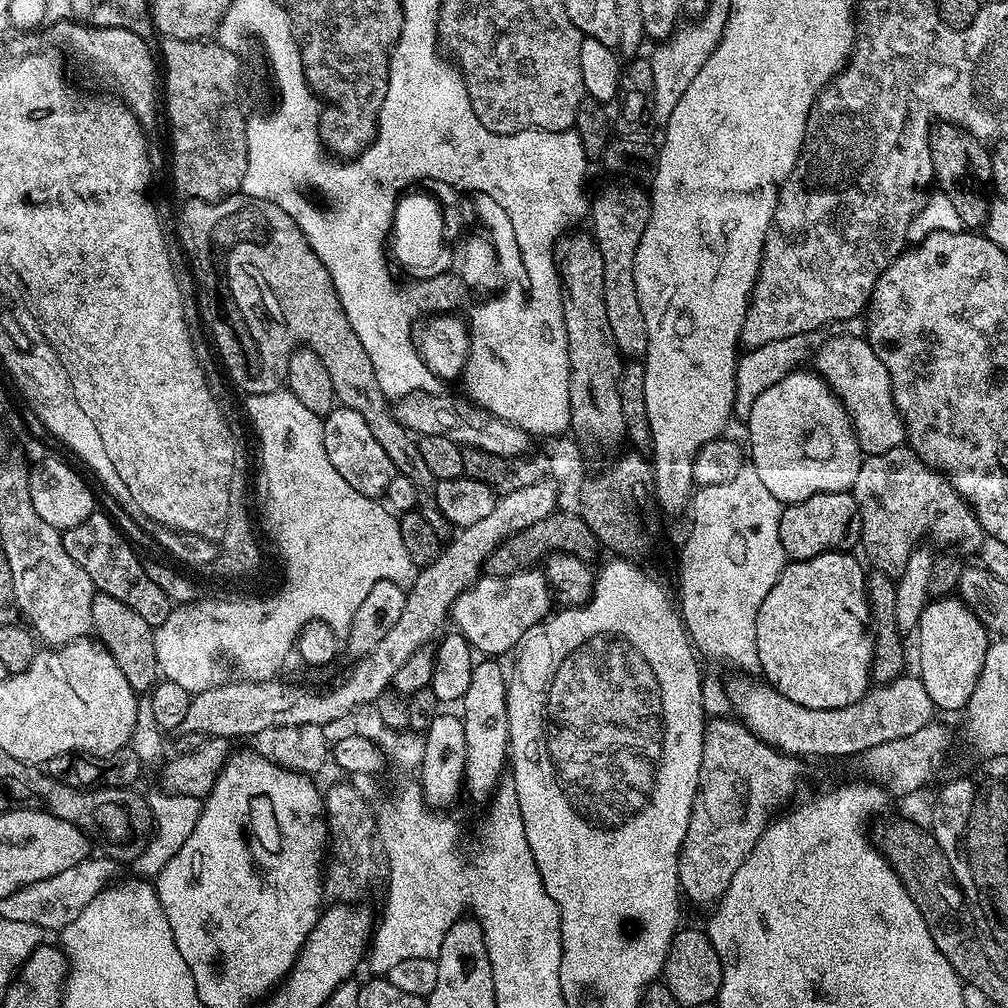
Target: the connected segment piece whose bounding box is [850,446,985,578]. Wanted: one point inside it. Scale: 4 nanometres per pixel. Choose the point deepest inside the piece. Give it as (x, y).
(901, 499)

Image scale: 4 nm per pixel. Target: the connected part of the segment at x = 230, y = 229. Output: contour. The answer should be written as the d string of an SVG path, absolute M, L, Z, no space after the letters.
M243 194L215 202L185 199L183 203L176 228L196 275L204 324L216 343L227 379L248 396L278 392L288 379L288 363L297 348L303 346L318 354L334 382L337 401L366 418L366 426L374 430L374 438L394 462L397 473L414 484L416 508L422 518L434 526L434 534L447 537L450 525L438 510L437 480L426 467L413 433L396 420L389 397L378 386L378 374L370 366L370 354L358 342L358 334L342 310L326 266L294 218L274 202Z

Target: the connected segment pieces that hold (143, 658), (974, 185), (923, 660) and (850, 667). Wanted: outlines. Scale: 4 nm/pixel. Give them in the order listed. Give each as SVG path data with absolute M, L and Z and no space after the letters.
M97 593L92 599L91 622L93 633L118 663L118 668L126 675L131 688L138 694L151 691L159 675L157 655L154 652L154 626L118 598L104 593Z
M940 122L933 127L929 138L932 175L939 191L947 195L954 204L963 227L968 230L980 230L988 223L990 200L987 200L979 188L992 179L992 157L985 145L971 132L947 122Z
M932 598L922 610L919 636L918 675L933 705L937 709L945 708L948 712L967 709L970 694L974 694L974 686L978 686L978 674L982 674L982 662L986 662L986 650L990 643L988 629L963 600Z
M851 551L820 552L814 558L793 560L785 563L778 582L774 582L770 594L766 594L766 598L762 601L762 606L758 610L756 641L758 642L759 671L764 672L763 679L771 684L774 690L778 690L778 694L790 698L790 702L798 702L798 706L806 706L810 710L834 710L842 706L850 706L854 702L861 700L868 693L870 687L872 678L872 629L868 614L866 568L863 563L860 565L852 555Z

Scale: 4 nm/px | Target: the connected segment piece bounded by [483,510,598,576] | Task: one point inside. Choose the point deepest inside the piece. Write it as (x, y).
(566, 533)

